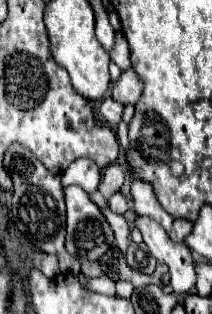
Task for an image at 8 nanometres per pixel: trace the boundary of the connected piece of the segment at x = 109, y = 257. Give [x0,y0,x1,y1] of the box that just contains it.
[64,186,168,290]

